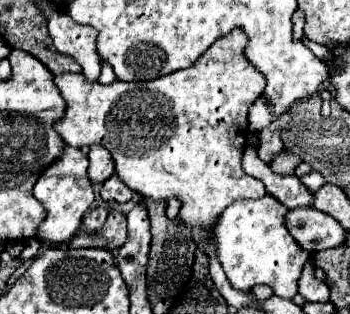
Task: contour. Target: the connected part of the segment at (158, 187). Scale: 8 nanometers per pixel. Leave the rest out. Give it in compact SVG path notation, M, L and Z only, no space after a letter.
M233 30L227 38L215 42L215 46L211 46L195 66L149 82L115 80L105 86L89 82L83 74L59 74L53 82L59 88L67 110L63 118L55 122L55 130L65 144L75 148L81 148L83 144L105 146L115 160L119 178L127 182L131 190L153 200L169 200L171 196L179 198L181 220L187 226L209 232L229 204L265 196L263 182L245 174L241 168L241 156L249 134L247 112L265 88L263 74L243 58L245 40L247 38L243 38L241 30Z

